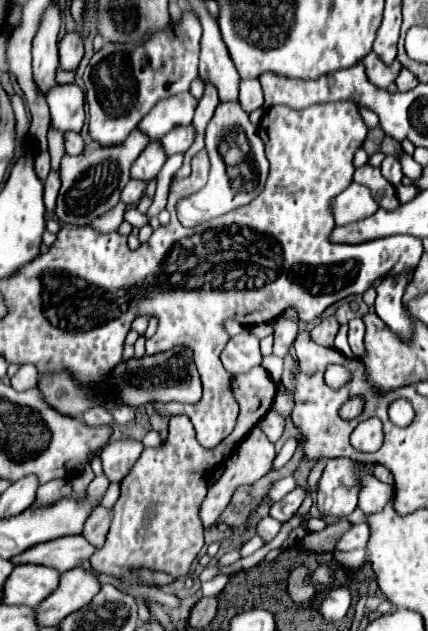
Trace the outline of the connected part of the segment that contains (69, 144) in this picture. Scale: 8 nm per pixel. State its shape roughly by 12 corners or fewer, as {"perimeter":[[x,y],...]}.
{"perimeter":[[66,133],[68,155],[84,151],[84,139],[78,133]]}

